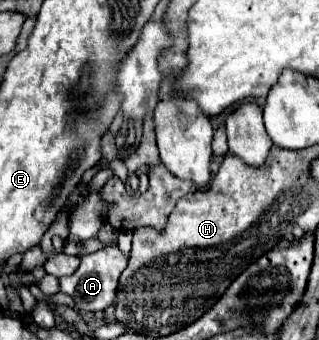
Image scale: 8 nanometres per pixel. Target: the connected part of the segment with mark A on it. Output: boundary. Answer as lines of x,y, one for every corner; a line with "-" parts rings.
103,223
101,229
99,229
97,239
105,241
105,247
91,253
91,255
81,257
81,265
77,267
77,271
73,275
67,275
67,277
59,279
61,293
67,293
75,301
75,307
79,311
103,311
103,309
107,309
113,303
119,275
127,267
127,257
121,253
119,245
117,245
119,231
113,225

